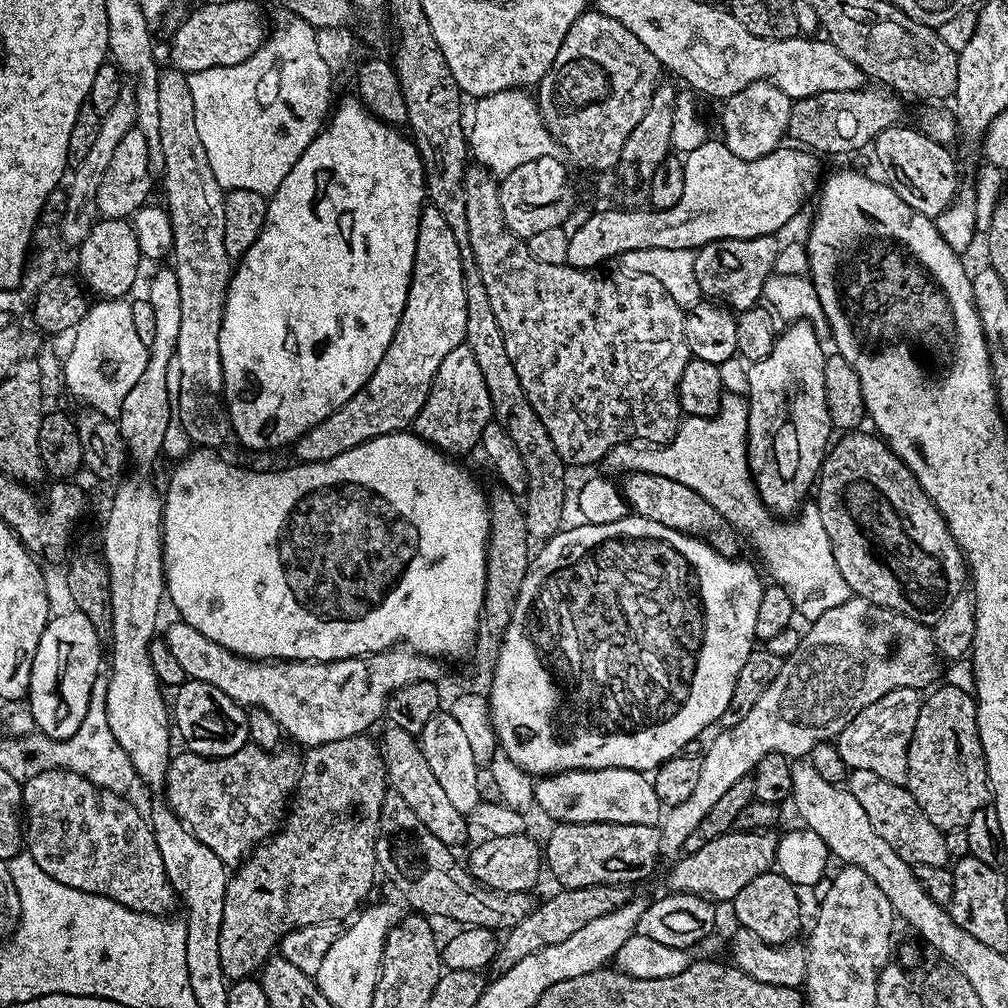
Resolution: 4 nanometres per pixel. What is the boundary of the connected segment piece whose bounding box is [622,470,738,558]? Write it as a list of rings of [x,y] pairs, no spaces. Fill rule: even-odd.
[[[629,471],[629,476],[622,483],[622,495],[626,501],[627,507],[631,509],[635,515],[646,518],[650,522],[662,522],[662,526],[670,526],[679,532],[687,532],[690,536],[697,538],[706,538],[707,543],[711,544],[717,552],[721,552],[729,558],[735,557],[737,533],[726,523],[724,517],[718,514],[718,510],[710,502],[706,502],[706,498],[702,498],[694,490],[690,490],[690,486],[682,486],[682,482],[674,482],[674,478],[662,478],[658,474],[650,474],[649,472]]]

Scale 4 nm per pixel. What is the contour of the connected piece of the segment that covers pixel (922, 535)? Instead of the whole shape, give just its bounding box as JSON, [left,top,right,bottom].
[814,431,965,626]

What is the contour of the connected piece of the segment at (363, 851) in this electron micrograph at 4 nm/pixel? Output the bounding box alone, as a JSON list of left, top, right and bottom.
[218,734,390,982]

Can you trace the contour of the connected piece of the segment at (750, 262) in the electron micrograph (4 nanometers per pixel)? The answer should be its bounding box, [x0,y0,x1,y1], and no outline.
[694,235,781,310]

